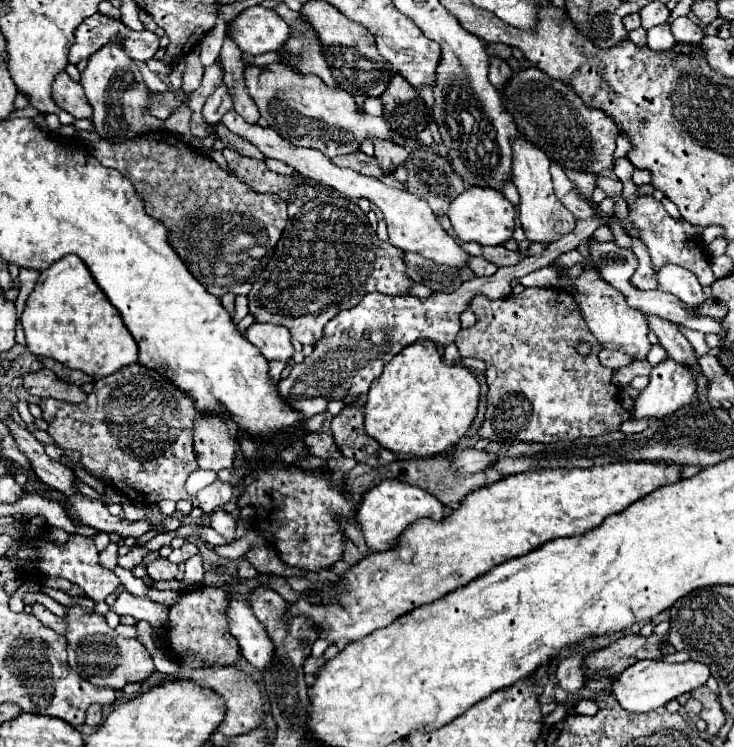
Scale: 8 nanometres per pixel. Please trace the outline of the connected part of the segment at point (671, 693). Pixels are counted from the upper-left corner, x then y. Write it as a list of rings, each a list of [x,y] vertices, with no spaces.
[[[638,661],[622,671],[612,683],[612,695],[626,711],[646,713],[658,707],[664,707],[670,699],[676,699],[682,693],[688,693],[708,681],[708,667],[698,661],[684,663],[664,663],[664,661]]]

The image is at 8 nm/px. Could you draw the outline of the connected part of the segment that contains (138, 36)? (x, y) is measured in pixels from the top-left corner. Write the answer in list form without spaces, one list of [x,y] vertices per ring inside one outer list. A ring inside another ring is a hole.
[[[128,29],[128,41],[124,41],[124,49],[132,59],[148,61],[160,49],[160,37],[152,31],[132,31],[132,29]]]

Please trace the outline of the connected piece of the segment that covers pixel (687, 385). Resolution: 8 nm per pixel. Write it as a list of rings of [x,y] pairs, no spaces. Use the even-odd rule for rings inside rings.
[[[666,359],[652,369],[650,383],[634,399],[632,419],[662,419],[666,415],[672,415],[680,407],[686,407],[694,399],[694,393],[696,393],[696,383],[692,371],[688,367],[674,363],[672,359]]]

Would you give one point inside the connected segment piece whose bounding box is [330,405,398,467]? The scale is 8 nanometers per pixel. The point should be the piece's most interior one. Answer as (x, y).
(347, 427)

